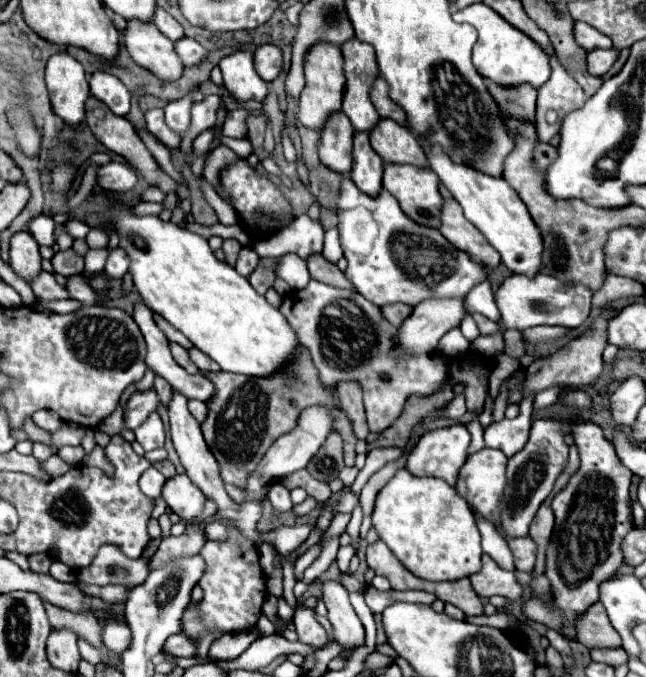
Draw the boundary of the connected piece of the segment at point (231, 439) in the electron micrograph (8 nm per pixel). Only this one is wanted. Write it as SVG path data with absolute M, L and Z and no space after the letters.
M301 348L299 358L271 378L249 378L243 374L217 372L205 374L217 386L215 398L207 404L209 414L201 424L207 446L219 462L221 478L227 484L245 484L247 476L257 468L267 448L285 432L293 430L301 410L313 404L327 404L331 392L319 382L317 368L311 362L309 350Z

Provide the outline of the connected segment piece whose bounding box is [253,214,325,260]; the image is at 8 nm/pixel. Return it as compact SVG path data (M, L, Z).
M299 216L289 228L279 234L271 234L269 238L261 238L253 242L253 250L265 258L279 258L285 254L297 254L307 260L313 254L321 254L323 248L323 226L319 220L311 220L309 216Z

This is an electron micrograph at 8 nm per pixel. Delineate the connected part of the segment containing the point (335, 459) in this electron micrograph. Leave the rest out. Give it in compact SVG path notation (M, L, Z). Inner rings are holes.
M329 434L327 440L321 444L319 452L315 454L315 460L307 464L307 472L321 482L331 482L339 476L343 468L343 442L339 434Z

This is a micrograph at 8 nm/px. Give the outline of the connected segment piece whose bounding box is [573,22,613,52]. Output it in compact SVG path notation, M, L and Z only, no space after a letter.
M575 22L573 26L573 36L575 36L575 42L585 48L587 52L589 50L595 50L595 48L611 48L613 44L607 40L607 36L603 36L601 32L597 32L593 26L589 24L583 24L583 22Z

